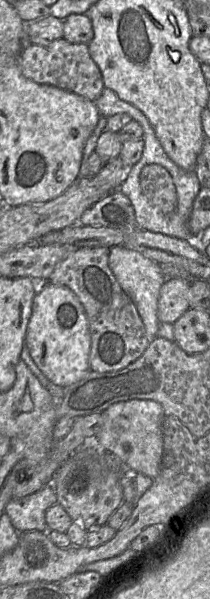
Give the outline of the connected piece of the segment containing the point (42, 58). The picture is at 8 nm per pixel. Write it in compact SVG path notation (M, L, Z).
M63 38L41 46L31 44L21 54L23 75L36 83L52 85L91 101L96 101L105 86L102 73L90 56L88 44L73 44Z

